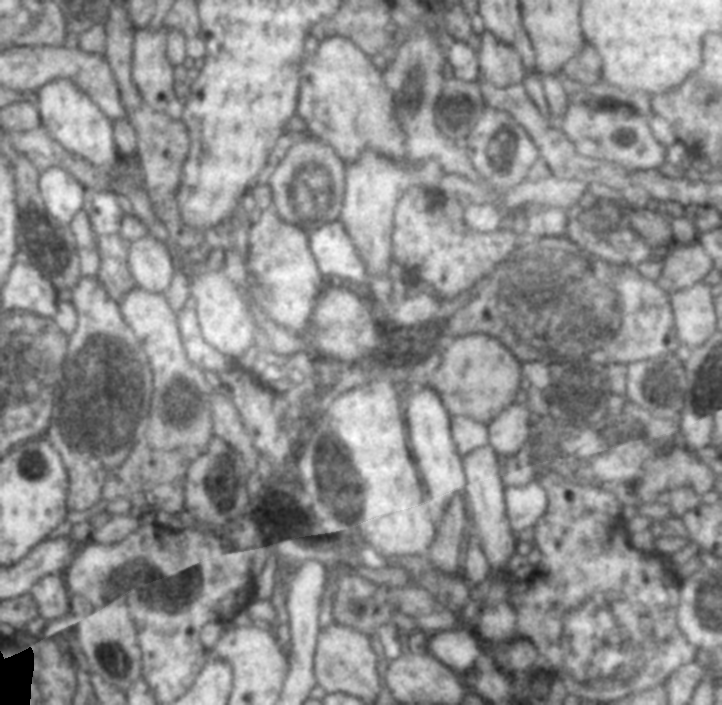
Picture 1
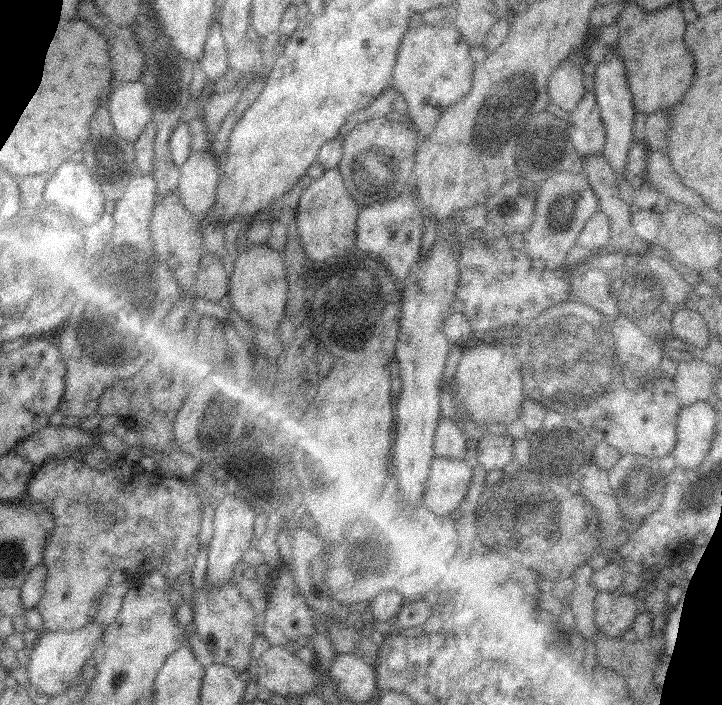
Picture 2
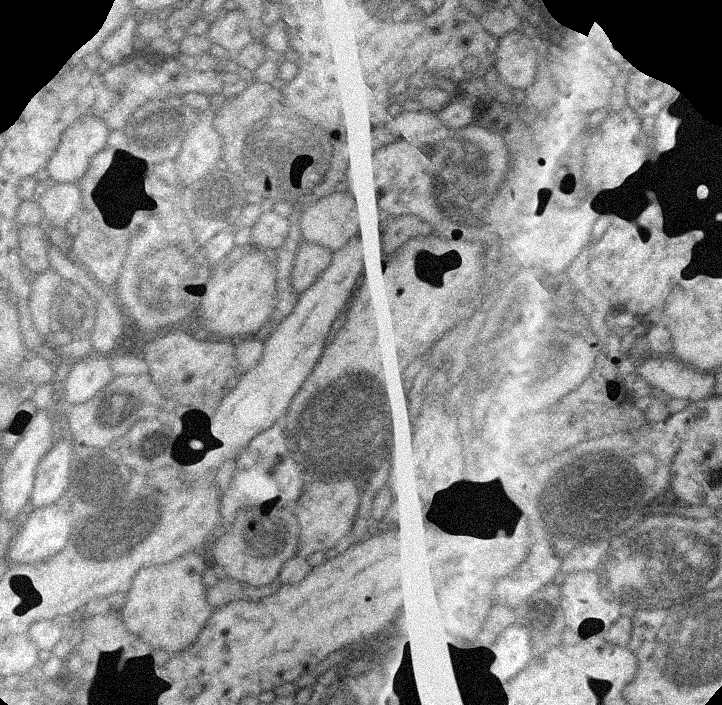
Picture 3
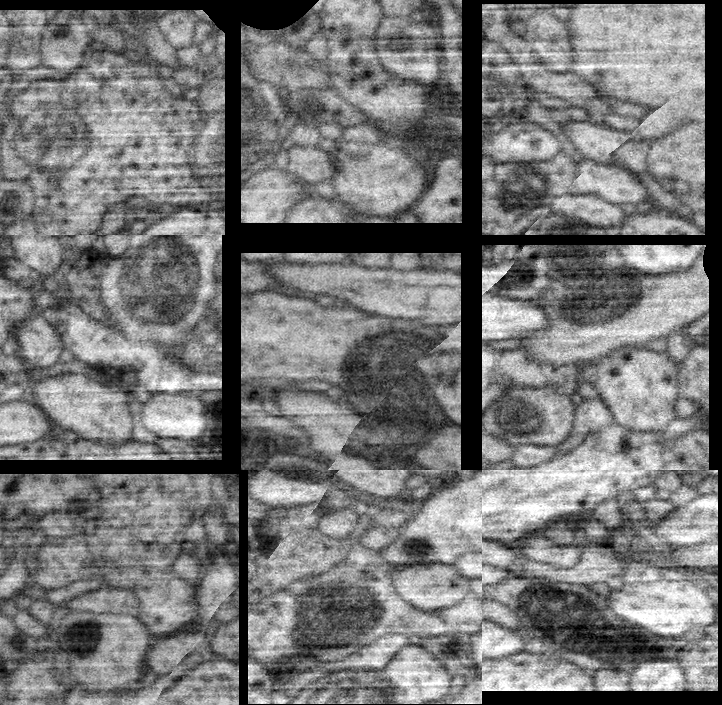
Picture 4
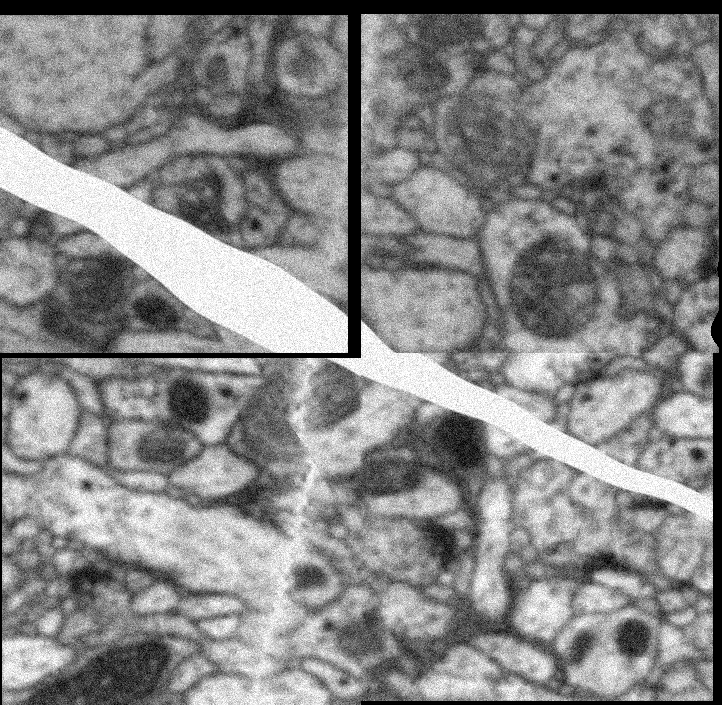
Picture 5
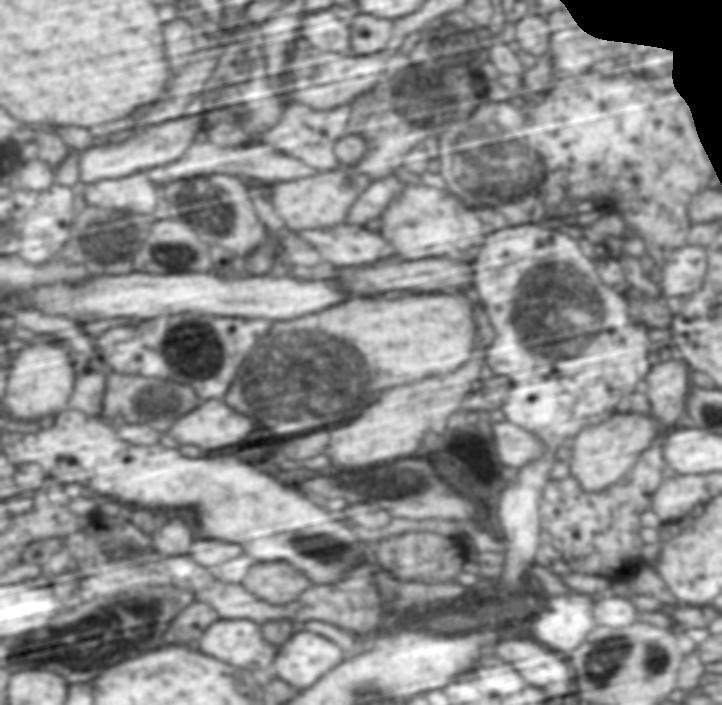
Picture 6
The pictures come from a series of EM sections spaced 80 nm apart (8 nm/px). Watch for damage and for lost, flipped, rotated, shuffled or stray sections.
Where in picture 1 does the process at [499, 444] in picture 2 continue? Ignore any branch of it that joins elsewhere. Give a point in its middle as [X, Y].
[507, 434]

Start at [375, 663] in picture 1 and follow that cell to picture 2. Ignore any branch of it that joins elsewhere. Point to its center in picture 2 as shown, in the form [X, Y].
[225, 621]

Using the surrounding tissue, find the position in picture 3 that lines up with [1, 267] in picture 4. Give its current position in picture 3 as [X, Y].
[558, 43]

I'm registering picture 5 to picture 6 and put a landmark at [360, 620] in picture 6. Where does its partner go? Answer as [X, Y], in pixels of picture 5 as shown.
[354, 659]

